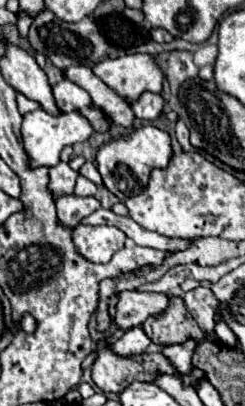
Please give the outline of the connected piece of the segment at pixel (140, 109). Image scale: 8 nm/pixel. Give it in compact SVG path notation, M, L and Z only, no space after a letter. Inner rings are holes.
M146 91L146 93L142 93L140 99L138 99L136 103L132 103L130 107L132 107L132 111L134 111L134 115L136 115L138 119L150 119L150 121L152 121L152 119L156 119L156 117L162 115L164 103L166 103L166 101L162 99L162 95Z

